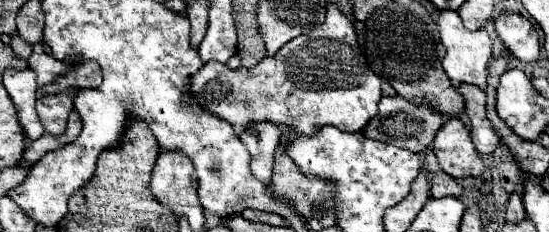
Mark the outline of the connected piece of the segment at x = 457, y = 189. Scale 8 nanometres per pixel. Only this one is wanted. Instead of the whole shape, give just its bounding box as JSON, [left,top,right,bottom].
[425,149,463,199]

